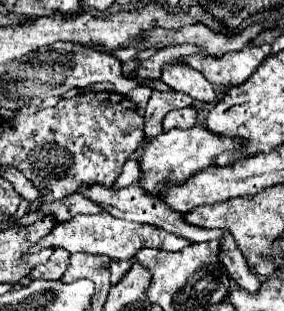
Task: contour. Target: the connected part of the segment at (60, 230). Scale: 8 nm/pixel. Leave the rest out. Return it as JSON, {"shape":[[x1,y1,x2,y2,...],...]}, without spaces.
{"shape":[[97,213,97,215,75,215,65,223,57,223,55,229,45,235,33,249,31,253,45,249,45,247,61,247,69,253,91,253,91,255,107,255,111,259,131,259,135,255,135,251,139,251,141,247,155,247,155,249,163,249,163,251,179,251,183,247,187,247,187,239,177,237,177,235,169,235,163,229,151,227,151,225,139,225,139,223,131,223,131,221,123,221,117,217,111,217,109,213]]}

